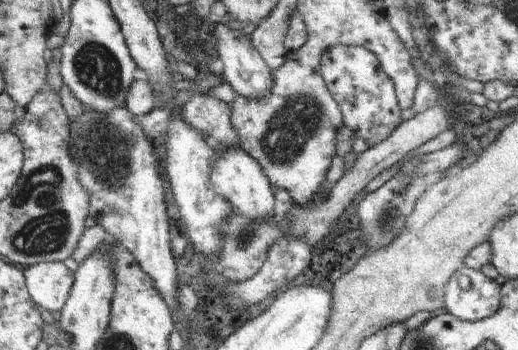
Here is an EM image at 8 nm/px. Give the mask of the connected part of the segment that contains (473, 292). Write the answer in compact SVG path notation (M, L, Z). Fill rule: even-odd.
M464 266L446 283L444 307L460 320L481 321L500 308L500 287L480 270Z

